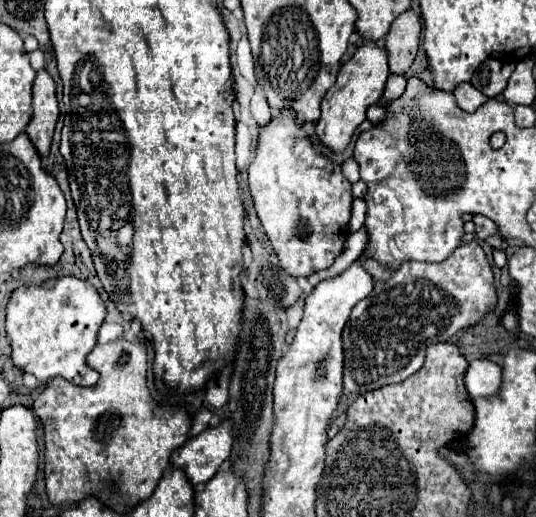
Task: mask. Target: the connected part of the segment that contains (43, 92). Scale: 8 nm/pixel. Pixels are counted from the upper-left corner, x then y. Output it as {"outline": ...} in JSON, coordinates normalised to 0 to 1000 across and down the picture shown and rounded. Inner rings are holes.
{"outline":[[[75,135],[63,155],[60,205],[63,205],[63,224],[49,248],[49,263],[63,279],[67,294],[78,306],[86,306],[93,294],[101,244],[112,224],[108,193],[104,193],[104,166],[101,166],[97,147],[86,135]]]}

